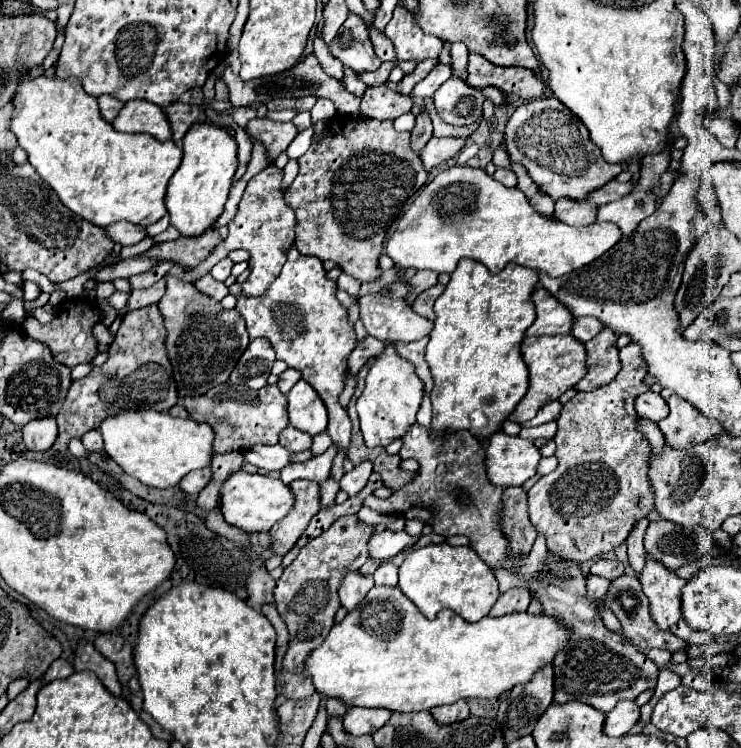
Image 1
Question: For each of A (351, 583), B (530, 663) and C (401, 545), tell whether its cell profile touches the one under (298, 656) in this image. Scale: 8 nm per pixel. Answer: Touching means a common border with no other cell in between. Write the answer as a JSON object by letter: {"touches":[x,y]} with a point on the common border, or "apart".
{"A":{"touches":[340,583]},"B":{"touches":[310,654]},"C":{"touches":[368,545]}}

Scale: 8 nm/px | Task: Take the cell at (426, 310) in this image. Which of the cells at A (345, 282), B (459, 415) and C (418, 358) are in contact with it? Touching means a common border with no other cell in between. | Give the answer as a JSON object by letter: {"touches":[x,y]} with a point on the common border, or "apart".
{"A":"apart","B":{"touches":[434,303]},"C":"apart"}

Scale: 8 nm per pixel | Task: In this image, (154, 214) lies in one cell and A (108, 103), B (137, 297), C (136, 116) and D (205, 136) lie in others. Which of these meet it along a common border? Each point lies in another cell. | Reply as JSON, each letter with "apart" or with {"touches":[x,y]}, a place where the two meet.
{"A":{"touches":[100,113]},"B":"apart","C":{"touches":[139,133]},"D":{"touches":[170,178]}}

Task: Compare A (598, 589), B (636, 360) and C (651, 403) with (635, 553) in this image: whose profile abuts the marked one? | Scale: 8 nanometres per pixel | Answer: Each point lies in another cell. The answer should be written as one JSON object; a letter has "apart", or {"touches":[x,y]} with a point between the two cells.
{"A":"apart","B":{"touches":[633,528]},"C":"apart"}

